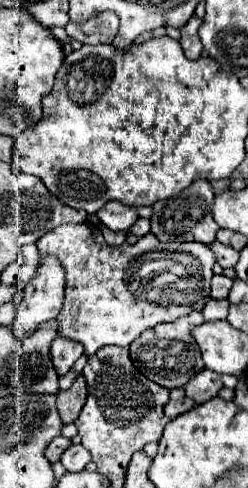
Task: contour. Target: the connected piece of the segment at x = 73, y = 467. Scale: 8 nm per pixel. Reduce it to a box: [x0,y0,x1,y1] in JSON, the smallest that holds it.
[61,446,91,472]

